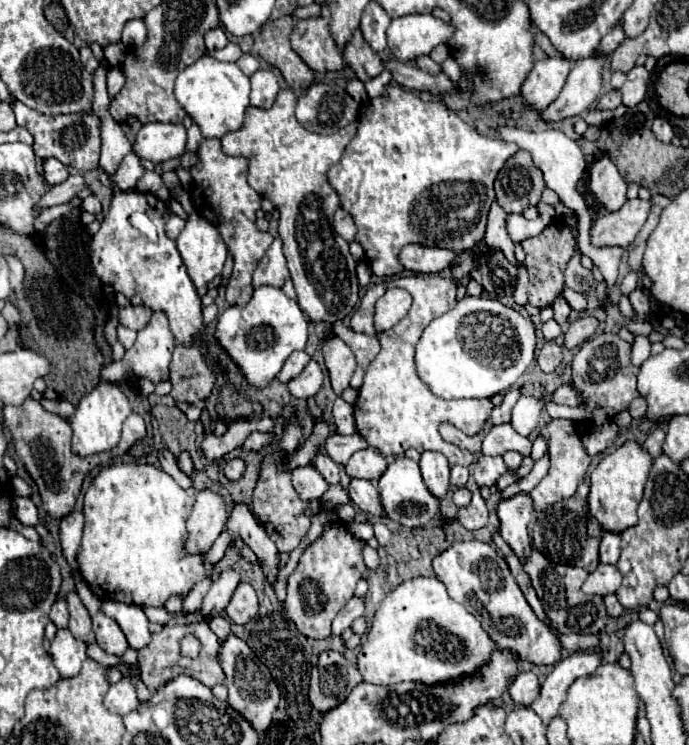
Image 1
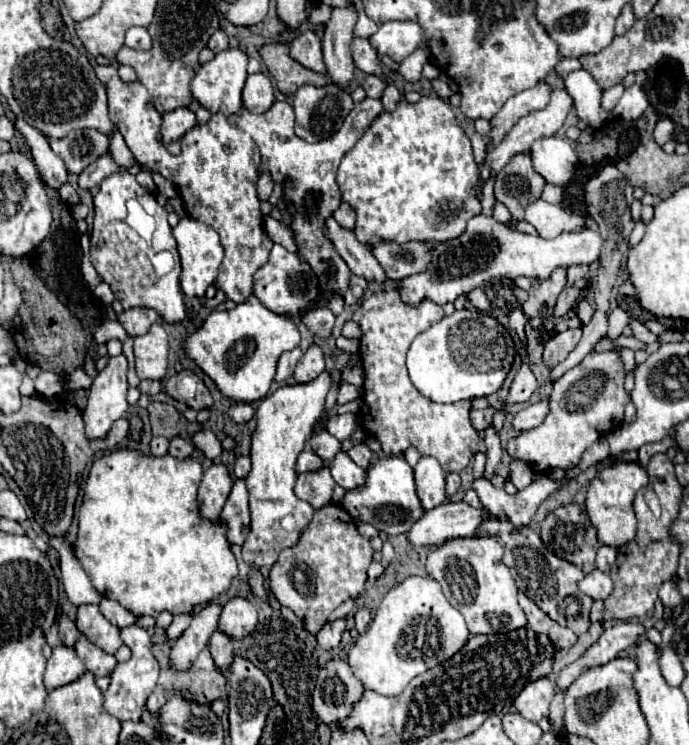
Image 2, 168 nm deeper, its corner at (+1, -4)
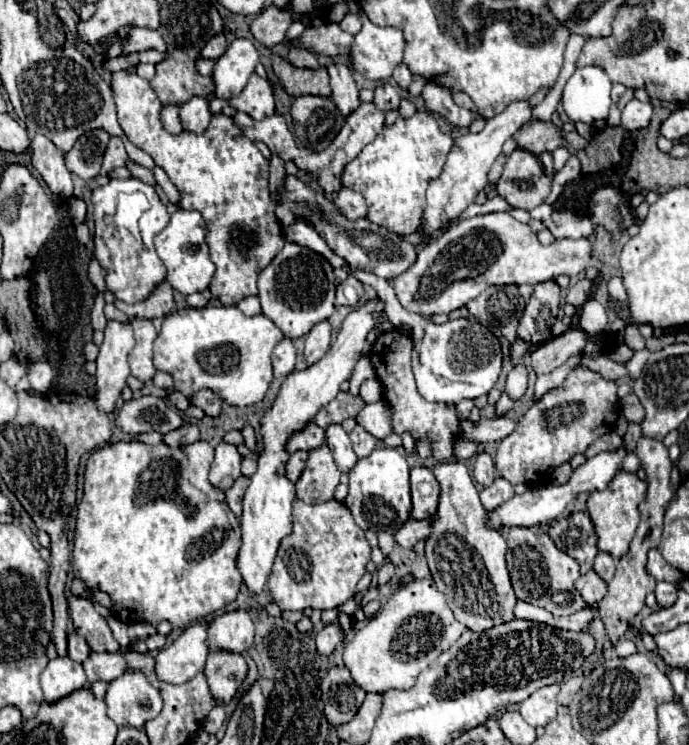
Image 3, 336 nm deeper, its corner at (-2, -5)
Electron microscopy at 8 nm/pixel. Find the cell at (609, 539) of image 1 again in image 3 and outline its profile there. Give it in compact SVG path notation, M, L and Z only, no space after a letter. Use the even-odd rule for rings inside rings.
M599 552L597 554L597 558L595 558L595 564L593 564L593 570L605 580L605 582L609 582L611 578L613 578L613 574L615 574L615 558L611 556L611 554L607 554L607 552Z

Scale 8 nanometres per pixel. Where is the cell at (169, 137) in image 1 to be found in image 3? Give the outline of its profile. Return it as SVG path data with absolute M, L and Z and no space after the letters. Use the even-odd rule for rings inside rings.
M191 98L181 106L181 122L183 130L203 134L209 126L211 120L211 110L209 110L209 100L207 98Z

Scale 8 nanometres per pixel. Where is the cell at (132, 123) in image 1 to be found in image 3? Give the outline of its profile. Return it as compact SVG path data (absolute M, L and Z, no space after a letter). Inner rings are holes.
M125 70L115 72L111 80L115 104L117 104L117 114L119 114L119 124L125 132L125 136L141 150L145 150L157 166L165 170L169 180L175 184L175 188L181 194L181 200L177 206L181 208L193 208L201 212L205 218L205 228L207 236L205 242L209 246L209 258L217 266L215 276L209 284L209 290L213 298L217 298L225 306L233 306L241 302L247 296L257 296L257 276L259 272L269 266L269 262L275 258L275 254L281 250L285 244L285 234L283 226L277 222L275 216L275 202L269 196L267 180L269 180L269 162L267 158L259 152L259 148L241 134L241 130L235 126L233 118L227 118L223 114L215 114L211 118L209 128L203 134L193 134L183 130L181 134L169 134L159 118L161 110L161 100L157 98L155 90L151 88L149 80L143 80L137 74L127 74Z

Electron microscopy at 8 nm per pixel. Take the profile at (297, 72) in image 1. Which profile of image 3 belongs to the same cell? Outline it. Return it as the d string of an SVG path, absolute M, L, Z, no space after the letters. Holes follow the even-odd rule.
M271 56L271 60L273 60L273 72L279 78L279 82L287 94L291 94L291 96L305 96L305 94L331 96L327 68L323 68L323 66L317 70L295 68L281 56Z

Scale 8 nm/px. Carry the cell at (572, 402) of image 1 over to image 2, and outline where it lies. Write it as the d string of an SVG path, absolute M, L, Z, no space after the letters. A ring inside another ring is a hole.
M542 399L542 401L536 403L536 405L530 405L530 407L520 409L520 411L516 413L512 425L514 425L514 429L518 429L518 431L534 429L534 427L538 427L538 425L546 419L548 413L550 413L550 401L548 401L548 399Z

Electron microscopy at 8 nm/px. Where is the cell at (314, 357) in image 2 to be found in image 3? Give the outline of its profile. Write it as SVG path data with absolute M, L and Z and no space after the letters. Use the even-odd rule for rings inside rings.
M327 320L315 324L305 336L305 362L311 366L317 360L321 360L329 348L329 342L331 342L331 324Z

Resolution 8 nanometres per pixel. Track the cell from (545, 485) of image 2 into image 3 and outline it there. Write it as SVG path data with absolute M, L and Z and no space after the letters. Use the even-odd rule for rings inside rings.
M479 452L475 456L473 474L475 474L475 480L483 486L489 486L495 480L495 464L493 464L493 458L487 452Z

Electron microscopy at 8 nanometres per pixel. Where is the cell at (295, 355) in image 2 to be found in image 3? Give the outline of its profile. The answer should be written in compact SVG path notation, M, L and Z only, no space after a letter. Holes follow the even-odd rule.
M283 338L275 350L273 350L273 370L275 370L275 376L287 376L293 372L293 366L295 366L295 346L289 338Z

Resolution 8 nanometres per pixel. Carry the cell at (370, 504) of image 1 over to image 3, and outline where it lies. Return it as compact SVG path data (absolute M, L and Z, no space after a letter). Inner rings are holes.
M329 424L325 428L325 440L327 440L329 450L333 452L333 458L335 458L337 466L339 466L339 470L343 474L347 474L353 468L353 464L357 462L357 456L355 456L353 448L351 448L349 434L343 430L341 424Z

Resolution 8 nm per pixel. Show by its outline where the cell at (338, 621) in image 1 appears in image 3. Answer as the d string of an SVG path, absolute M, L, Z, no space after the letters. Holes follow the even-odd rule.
M325 624L325 628L317 634L317 652L323 656L331 656L333 650L341 644L341 632L335 624Z

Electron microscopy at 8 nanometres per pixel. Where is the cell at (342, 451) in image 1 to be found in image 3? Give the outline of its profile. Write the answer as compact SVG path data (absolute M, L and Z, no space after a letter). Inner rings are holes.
M309 422L305 426L305 430L293 434L293 438L289 438L289 442L285 444L287 452L295 452L295 450L313 450L325 444L325 430L319 428L317 424Z

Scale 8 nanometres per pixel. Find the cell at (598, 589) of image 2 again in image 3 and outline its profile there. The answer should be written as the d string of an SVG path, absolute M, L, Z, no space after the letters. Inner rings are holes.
M589 570L587 574L579 576L575 588L579 590L579 594L587 604L599 604L601 598L607 594L607 584L605 580L601 580L601 576L595 570Z

